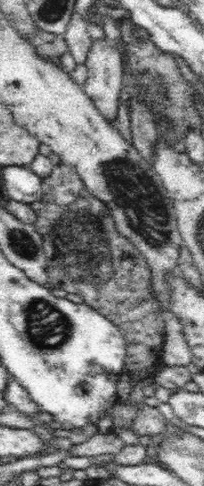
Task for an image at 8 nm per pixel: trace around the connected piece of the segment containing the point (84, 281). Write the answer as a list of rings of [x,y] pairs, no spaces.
[[[53,166],[52,173],[43,179],[43,195],[31,206],[37,213],[33,226],[42,238],[50,283],[80,295],[86,305],[92,305],[119,327],[127,343],[126,375],[132,386],[154,377],[164,366],[161,353],[166,322],[150,290],[152,271],[146,258],[119,233],[107,205],[86,190],[72,166]]]

